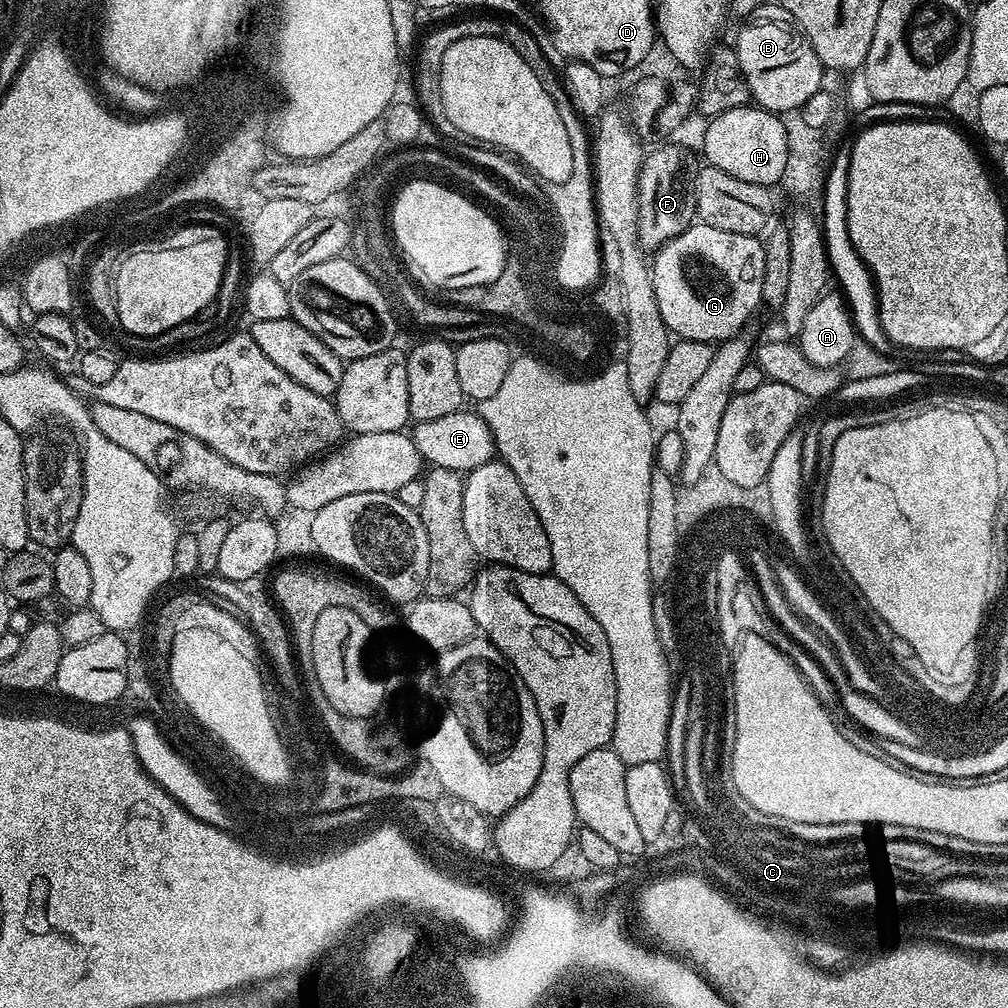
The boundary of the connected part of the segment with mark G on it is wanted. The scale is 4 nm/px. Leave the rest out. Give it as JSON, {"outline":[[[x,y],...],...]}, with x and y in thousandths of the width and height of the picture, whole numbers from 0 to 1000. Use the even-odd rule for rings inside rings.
{"outline":[[[690,220],[646,255],[645,269],[649,280],[649,296],[653,296],[653,308],[657,308],[657,319],[661,319],[668,334],[709,342],[735,332],[738,320],[756,302],[756,276],[760,276],[760,252],[758,238],[754,234],[723,232],[720,228],[708,228],[708,224]]]}

